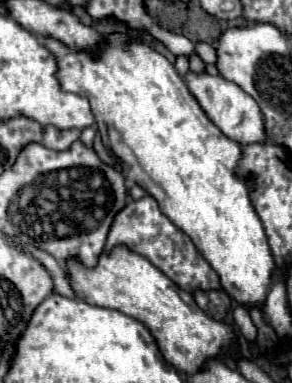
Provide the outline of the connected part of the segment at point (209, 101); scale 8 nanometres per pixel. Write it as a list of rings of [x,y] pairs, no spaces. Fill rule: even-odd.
[[[191,73],[185,77],[185,83],[189,87],[189,91],[195,95],[195,99],[199,101],[199,105],[205,109],[205,113],[209,115],[209,119],[221,129],[221,133],[229,139],[233,139],[239,145],[249,145],[249,143],[267,143],[267,135],[265,135],[265,121],[263,121],[263,113],[257,105],[257,101],[247,95],[241,87],[237,87],[235,83],[223,79],[221,75],[211,77],[207,73]]]

